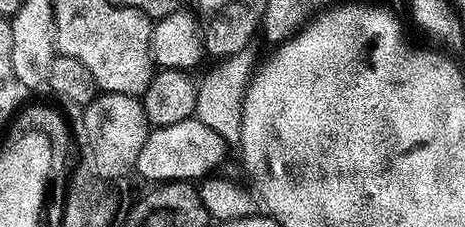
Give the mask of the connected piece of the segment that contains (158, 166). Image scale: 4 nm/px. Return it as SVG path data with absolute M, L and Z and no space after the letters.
M191 116L183 123L156 126L143 143L135 168L136 175L146 177L149 183L166 181L196 182L216 174L225 161L227 144L215 131Z

